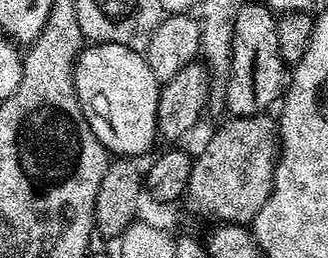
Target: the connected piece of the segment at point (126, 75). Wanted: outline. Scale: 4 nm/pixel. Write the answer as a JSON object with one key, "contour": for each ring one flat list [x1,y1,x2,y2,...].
{"contour":[[96,42,80,50,75,59,75,91,81,112,93,128,93,136,115,156,135,160,157,142,155,117,160,85,146,57,125,48,125,44]]}

